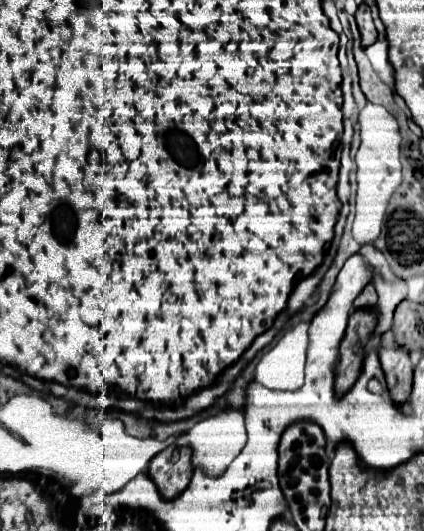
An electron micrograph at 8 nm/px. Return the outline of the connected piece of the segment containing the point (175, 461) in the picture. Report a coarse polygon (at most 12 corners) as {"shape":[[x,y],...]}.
{"shape":[[191,448],[179,458],[159,452],[147,472],[163,498],[175,498],[193,476]]}

